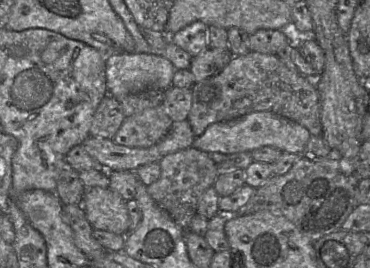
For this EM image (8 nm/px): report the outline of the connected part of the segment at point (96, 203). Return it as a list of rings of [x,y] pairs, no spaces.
[[[86,188],[81,207],[95,230],[124,235],[130,225],[127,201],[111,188]]]

